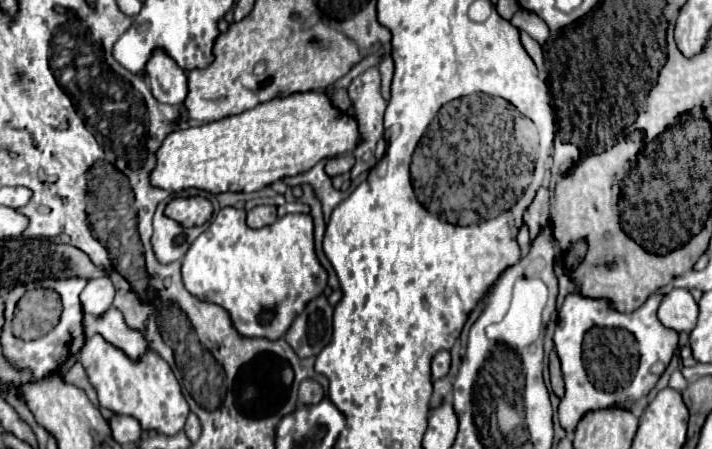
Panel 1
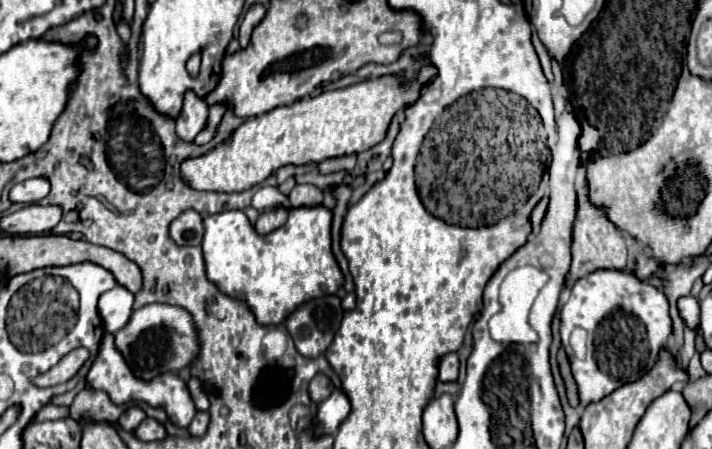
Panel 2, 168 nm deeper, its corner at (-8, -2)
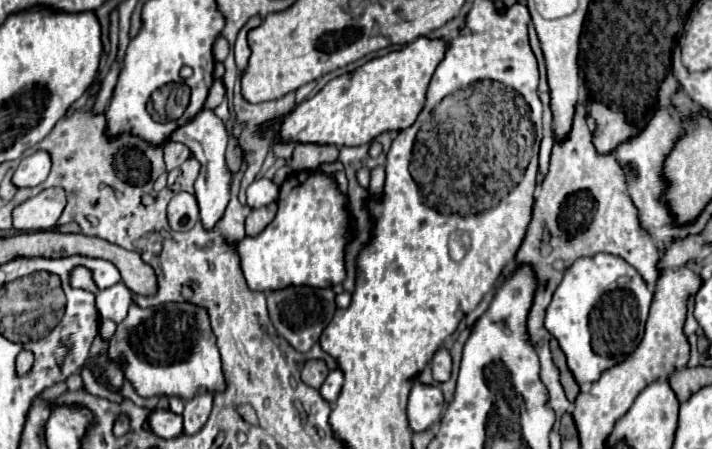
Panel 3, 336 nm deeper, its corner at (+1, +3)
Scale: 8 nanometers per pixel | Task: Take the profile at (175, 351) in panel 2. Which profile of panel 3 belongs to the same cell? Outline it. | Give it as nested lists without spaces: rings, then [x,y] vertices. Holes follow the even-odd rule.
[[[168,303],[152,309],[130,305],[128,317],[118,323],[110,341],[110,359],[126,359],[126,379],[134,383],[142,397],[178,395],[184,401],[192,399],[198,389],[224,391],[224,371],[216,349],[216,335],[204,307],[192,303]],[[168,311],[168,317],[166,317]]]

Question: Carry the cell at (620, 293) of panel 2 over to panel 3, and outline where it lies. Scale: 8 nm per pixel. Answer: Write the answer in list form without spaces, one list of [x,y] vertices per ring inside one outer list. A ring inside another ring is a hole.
[[[596,253],[578,259],[558,285],[546,311],[546,329],[558,339],[578,383],[596,381],[602,371],[624,361],[640,343],[652,291],[622,257]]]

